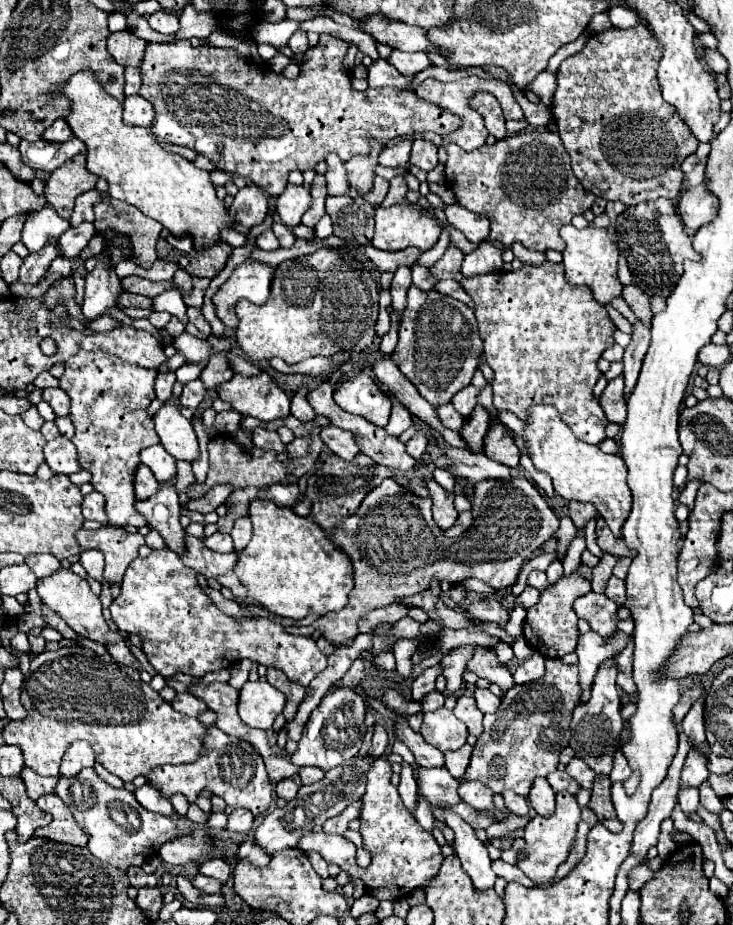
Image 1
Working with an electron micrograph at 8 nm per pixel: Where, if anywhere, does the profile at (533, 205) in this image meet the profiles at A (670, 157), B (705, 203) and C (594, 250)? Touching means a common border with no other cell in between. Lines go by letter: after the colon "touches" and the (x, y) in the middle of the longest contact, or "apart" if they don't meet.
A: touches (571, 167)
B: apart
C: touches (561, 237)

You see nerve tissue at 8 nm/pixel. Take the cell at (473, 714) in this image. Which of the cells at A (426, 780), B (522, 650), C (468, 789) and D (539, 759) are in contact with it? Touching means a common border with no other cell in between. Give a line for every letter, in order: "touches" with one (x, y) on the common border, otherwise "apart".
A: apart
B: apart
C: apart
D: touches (482, 725)

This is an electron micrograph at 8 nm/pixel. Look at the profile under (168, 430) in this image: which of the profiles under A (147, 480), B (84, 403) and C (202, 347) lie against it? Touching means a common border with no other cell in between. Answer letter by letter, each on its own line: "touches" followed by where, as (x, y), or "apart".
A: apart
B: touches (155, 429)
C: apart

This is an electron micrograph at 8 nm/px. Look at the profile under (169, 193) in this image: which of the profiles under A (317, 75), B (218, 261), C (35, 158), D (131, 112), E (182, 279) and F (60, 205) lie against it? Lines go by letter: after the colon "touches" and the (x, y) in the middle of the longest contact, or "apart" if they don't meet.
A: touches (154, 135)
B: touches (207, 247)
C: touches (81, 142)
D: touches (127, 123)
E: apart
F: touches (88, 169)

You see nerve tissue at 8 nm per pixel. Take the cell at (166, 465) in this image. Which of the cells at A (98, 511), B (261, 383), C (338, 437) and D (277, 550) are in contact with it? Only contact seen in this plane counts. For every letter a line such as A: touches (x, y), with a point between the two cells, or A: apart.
A: apart
B: apart
C: apart
D: apart

